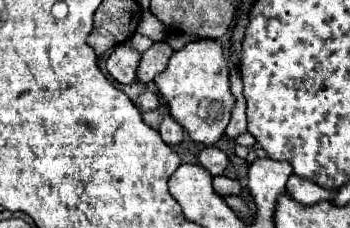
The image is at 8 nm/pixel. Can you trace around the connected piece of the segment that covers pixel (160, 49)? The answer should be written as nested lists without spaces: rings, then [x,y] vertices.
[[[156,42],[150,50],[142,54],[142,60],[138,64],[138,80],[142,84],[152,82],[156,74],[166,70],[170,56],[172,56],[172,48],[166,42]]]

